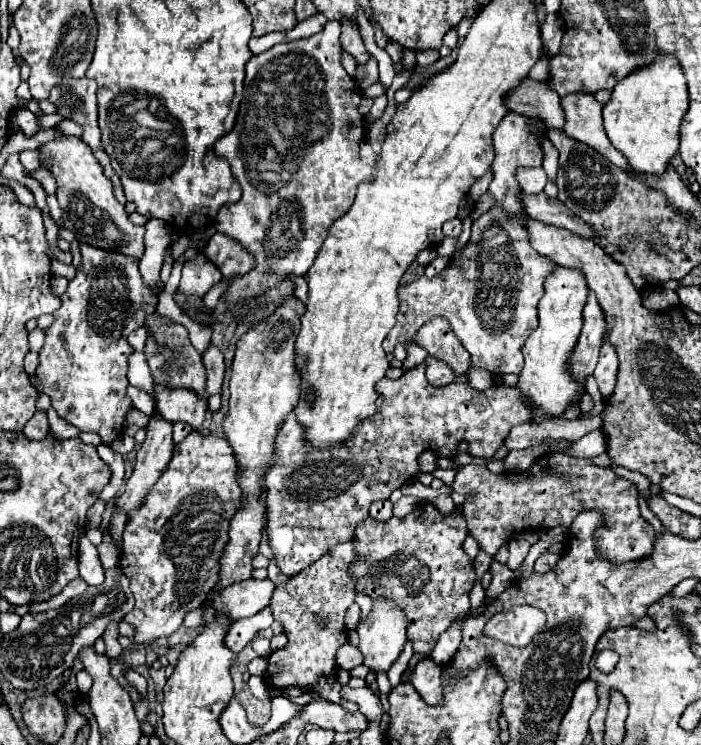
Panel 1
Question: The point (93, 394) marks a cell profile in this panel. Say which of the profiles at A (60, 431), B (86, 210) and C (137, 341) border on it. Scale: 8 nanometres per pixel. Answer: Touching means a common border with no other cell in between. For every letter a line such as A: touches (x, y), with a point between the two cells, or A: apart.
A: touches (65, 419)
B: touches (110, 249)
C: touches (130, 334)

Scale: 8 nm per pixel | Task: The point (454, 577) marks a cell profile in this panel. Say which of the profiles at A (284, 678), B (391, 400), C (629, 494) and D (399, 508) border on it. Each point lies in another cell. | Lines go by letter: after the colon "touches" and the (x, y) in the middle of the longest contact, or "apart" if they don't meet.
A: touches (349, 566)
B: touches (356, 526)
C: touches (466, 524)
D: touches (407, 513)

